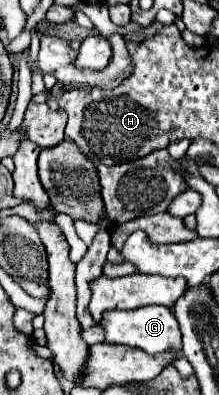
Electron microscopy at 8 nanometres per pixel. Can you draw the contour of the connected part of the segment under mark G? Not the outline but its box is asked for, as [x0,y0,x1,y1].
[100,306,182,354]

